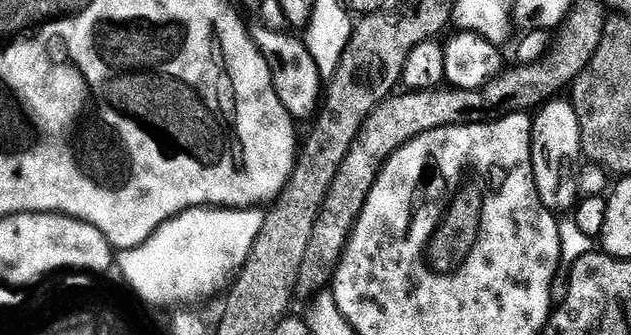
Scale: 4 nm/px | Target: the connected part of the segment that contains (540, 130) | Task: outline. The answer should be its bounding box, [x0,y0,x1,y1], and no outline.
[530,102,583,212]

